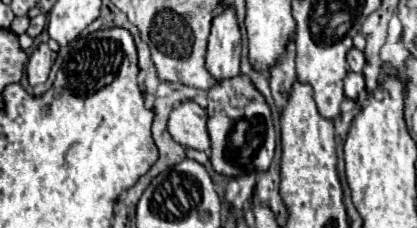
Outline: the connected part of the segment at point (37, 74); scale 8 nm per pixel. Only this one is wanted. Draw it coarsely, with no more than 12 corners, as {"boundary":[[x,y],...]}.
{"boundary":[[48,44],[32,52],[26,66],[30,86],[44,84],[52,68]]}

